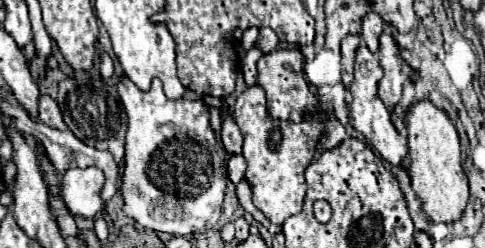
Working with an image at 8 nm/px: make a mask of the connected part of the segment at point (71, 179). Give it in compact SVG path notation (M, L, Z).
M74 167L74 169L68 169L64 173L64 203L68 205L68 209L74 215L92 219L98 213L98 209L102 207L102 199L100 199L102 185L104 185L104 173L98 167L84 167L84 169Z

